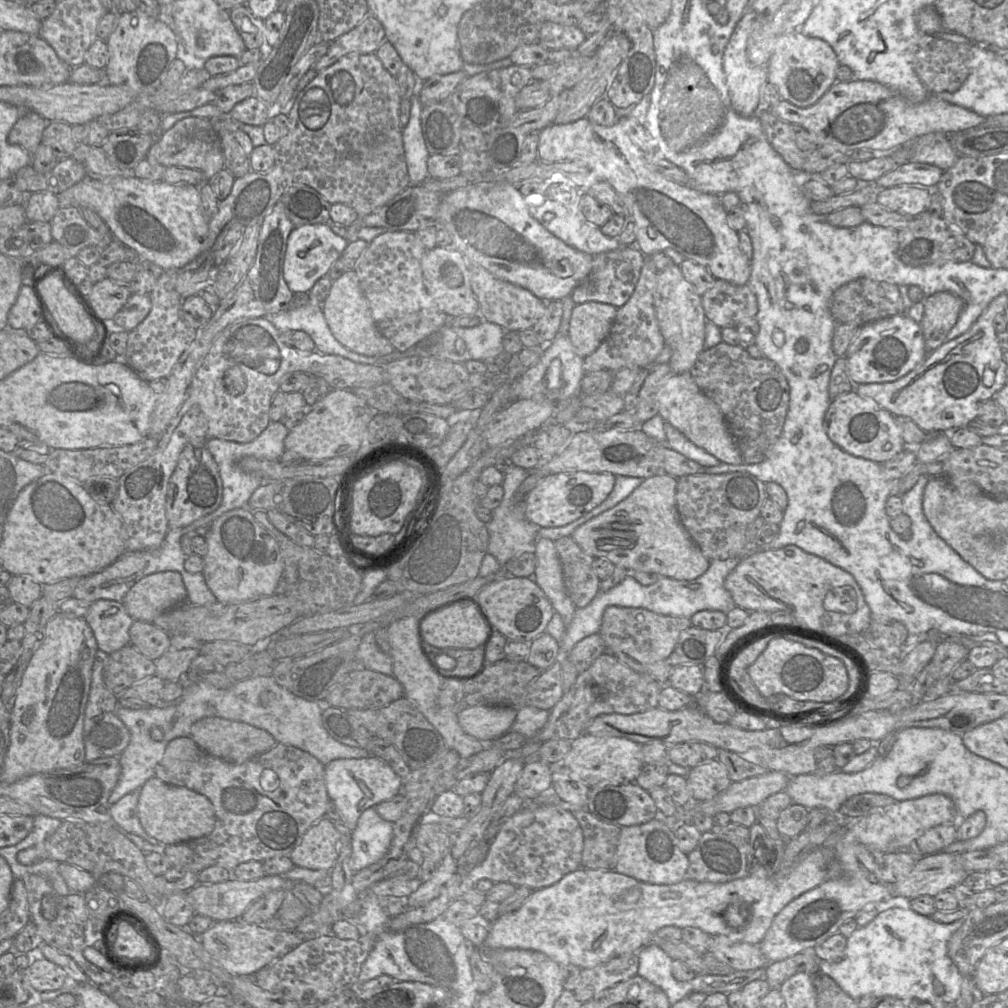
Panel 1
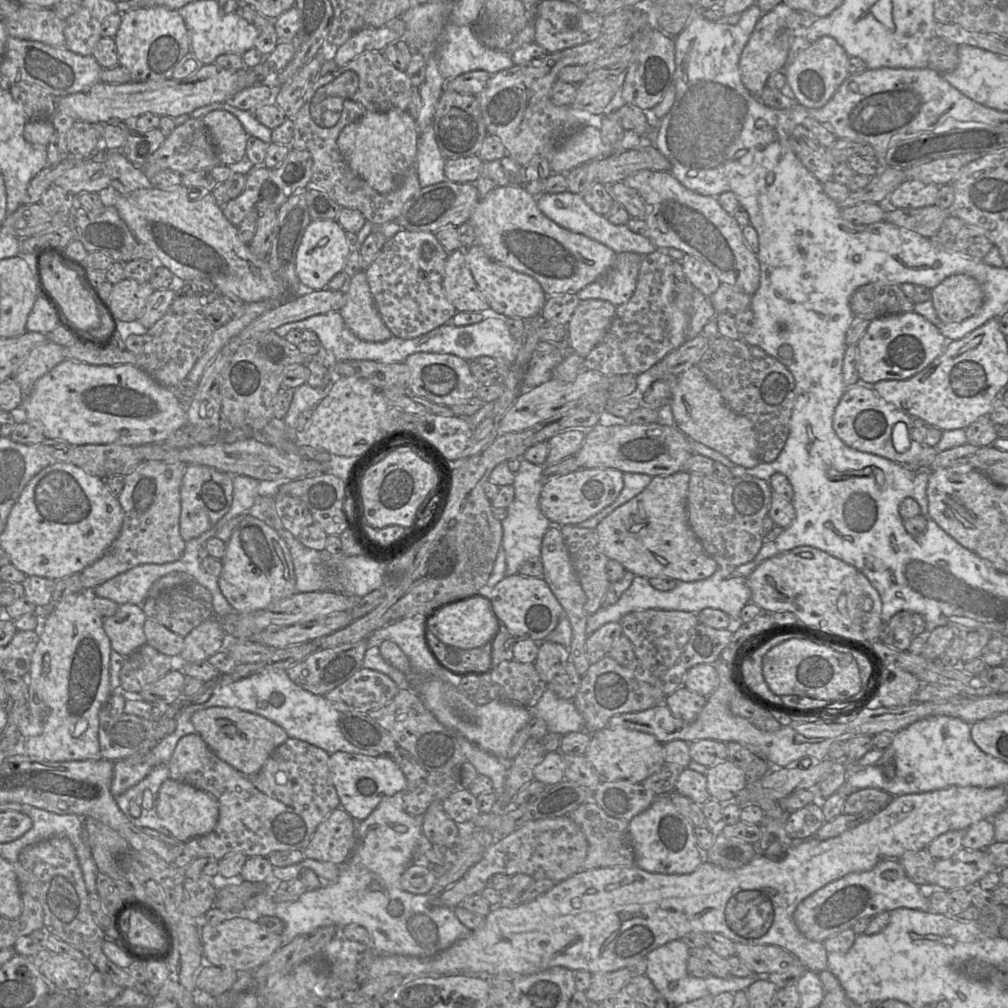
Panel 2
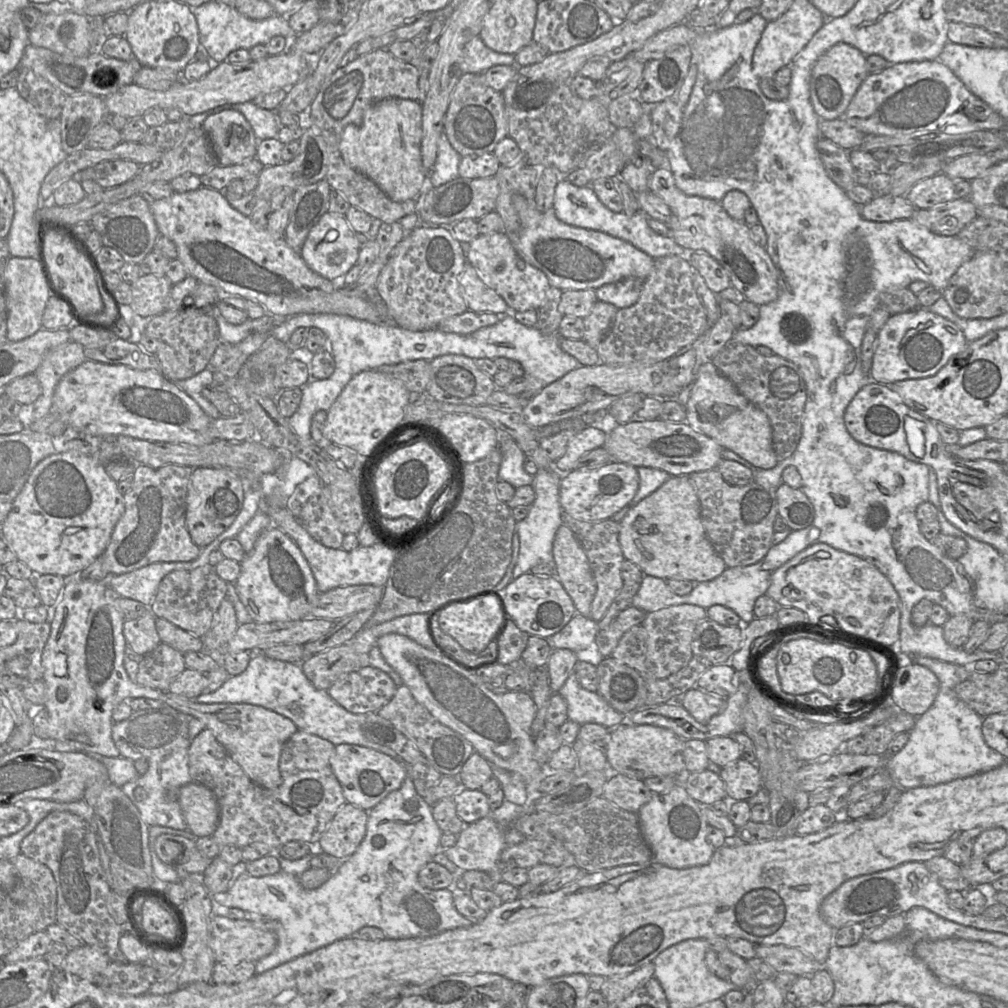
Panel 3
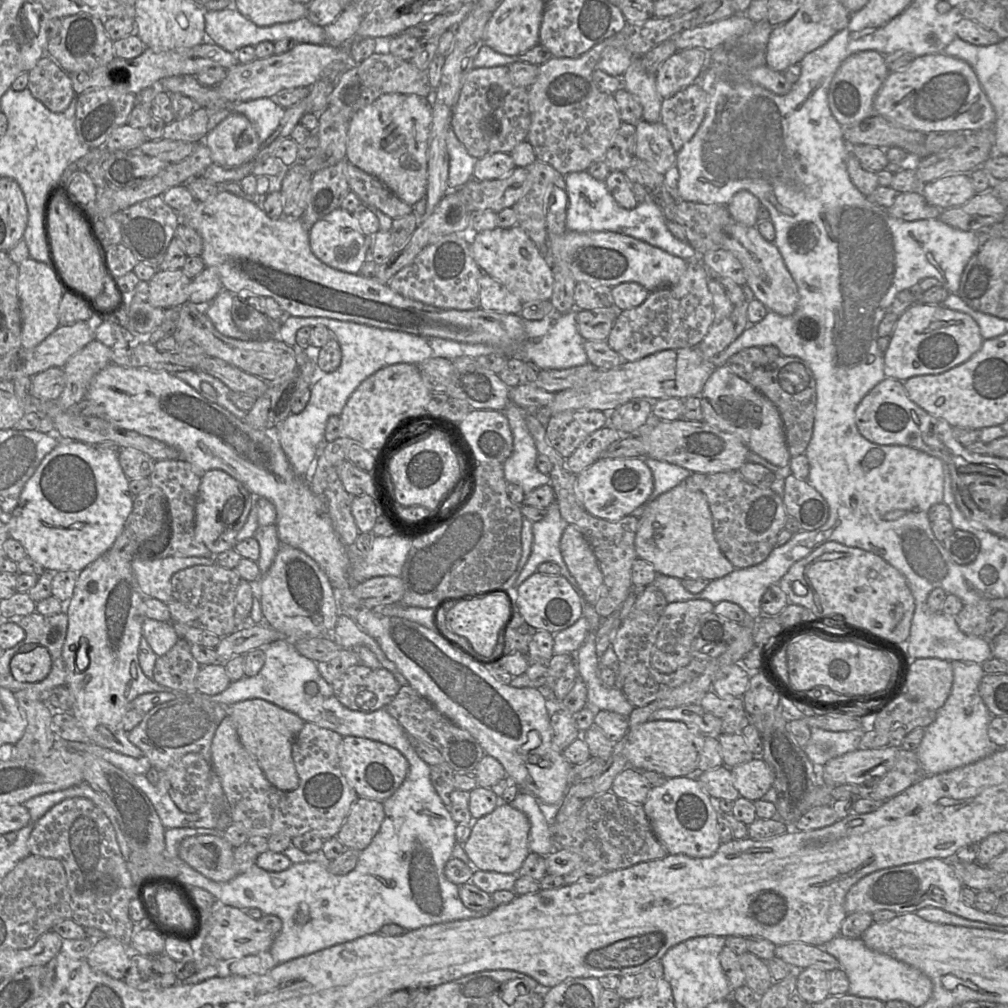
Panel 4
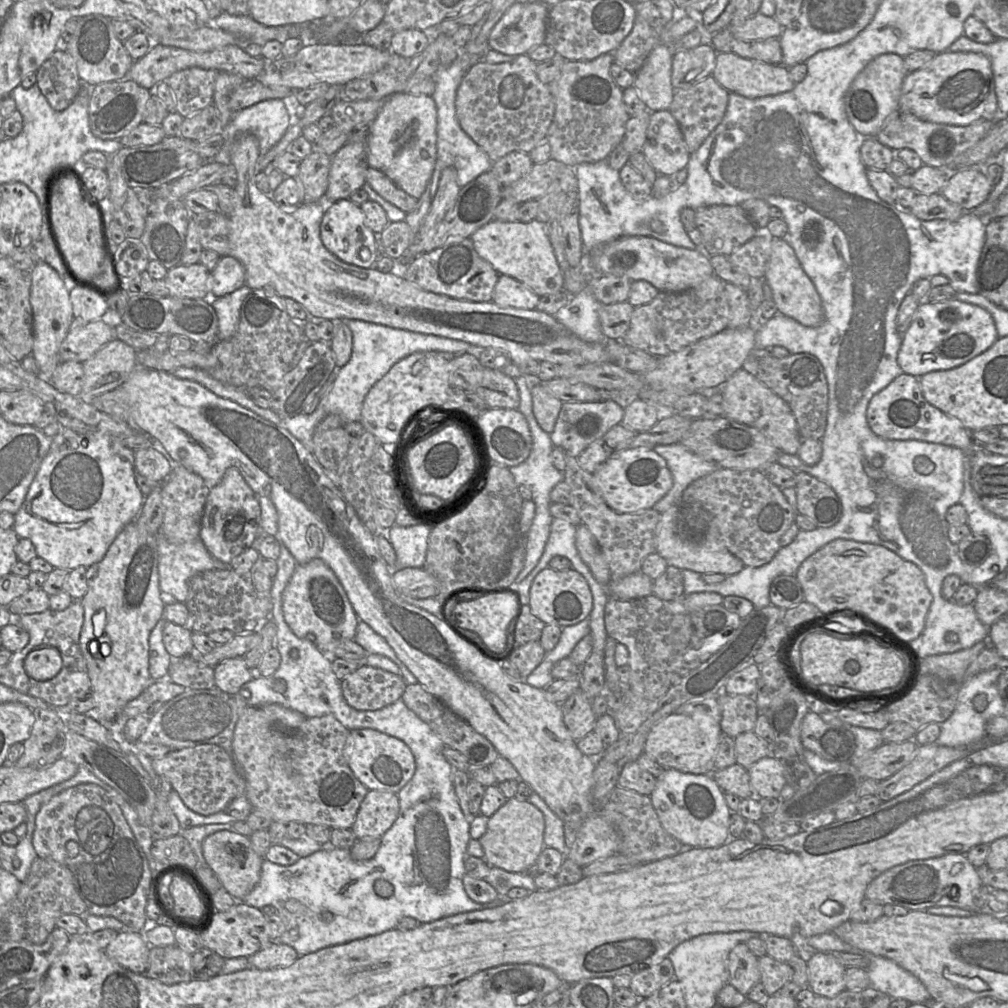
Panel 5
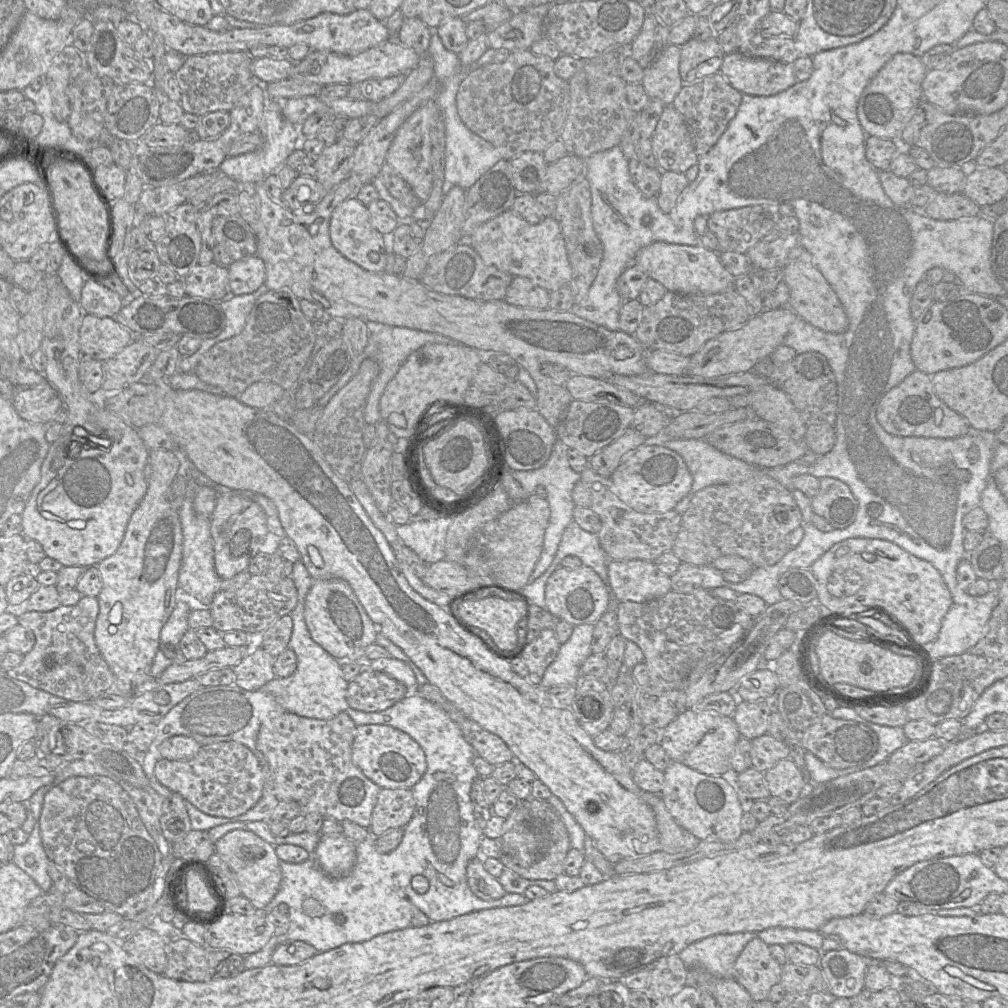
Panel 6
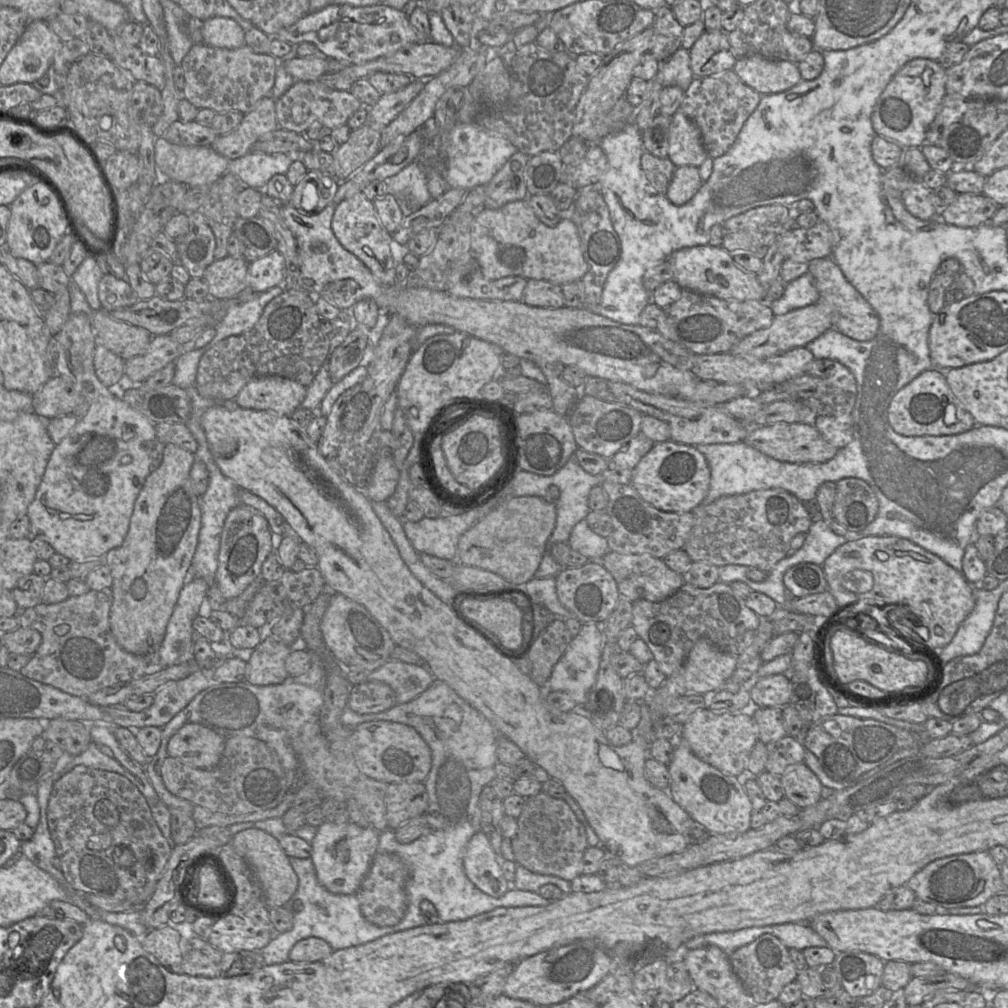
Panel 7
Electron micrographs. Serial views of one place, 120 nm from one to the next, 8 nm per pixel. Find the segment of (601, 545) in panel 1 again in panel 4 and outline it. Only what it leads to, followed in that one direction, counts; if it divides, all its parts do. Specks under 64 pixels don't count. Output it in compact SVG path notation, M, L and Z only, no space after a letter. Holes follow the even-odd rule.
M684 481L661 494L646 508L639 518L634 544L638 558L650 562L658 574L678 579L712 581L735 570L735 567L722 553L715 539L712 514L705 494L699 490L692 490Z

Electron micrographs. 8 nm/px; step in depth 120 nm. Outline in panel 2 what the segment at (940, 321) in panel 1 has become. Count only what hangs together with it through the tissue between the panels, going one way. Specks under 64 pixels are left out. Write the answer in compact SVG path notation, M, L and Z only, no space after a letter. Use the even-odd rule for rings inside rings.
M957 274L934 287L930 299L942 322L959 323L977 313L983 304L984 294L977 280Z

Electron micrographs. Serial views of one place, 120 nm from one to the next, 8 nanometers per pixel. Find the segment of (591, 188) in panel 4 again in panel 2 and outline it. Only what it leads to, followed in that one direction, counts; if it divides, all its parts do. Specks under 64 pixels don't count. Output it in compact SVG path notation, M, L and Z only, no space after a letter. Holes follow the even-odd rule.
M568 191L559 194L543 193L541 196L537 197L537 205L540 211L547 218L559 226L598 241L616 253L635 252L645 256L659 250L664 254L669 255L674 260L680 262L686 255L685 252L676 248L668 247L657 249L648 237L632 232L627 225L614 225L610 223L606 216L594 212L593 209L584 201L582 195L574 194Z

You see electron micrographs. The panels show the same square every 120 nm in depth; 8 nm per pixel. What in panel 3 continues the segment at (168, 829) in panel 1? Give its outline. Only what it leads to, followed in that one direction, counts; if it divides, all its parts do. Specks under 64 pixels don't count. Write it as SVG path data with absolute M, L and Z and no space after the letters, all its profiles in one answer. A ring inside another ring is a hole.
M187 783L180 787L178 803L190 832L198 838L213 834L220 819L220 807L209 788Z

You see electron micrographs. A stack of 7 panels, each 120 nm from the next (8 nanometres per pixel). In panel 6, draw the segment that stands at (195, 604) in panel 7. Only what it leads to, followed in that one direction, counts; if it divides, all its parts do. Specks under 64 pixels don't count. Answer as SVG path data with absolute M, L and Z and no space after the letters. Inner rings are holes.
M177 602L160 632L159 648L151 666L151 676L158 677L170 665L184 658L180 650L180 640L189 630L190 608L184 602Z

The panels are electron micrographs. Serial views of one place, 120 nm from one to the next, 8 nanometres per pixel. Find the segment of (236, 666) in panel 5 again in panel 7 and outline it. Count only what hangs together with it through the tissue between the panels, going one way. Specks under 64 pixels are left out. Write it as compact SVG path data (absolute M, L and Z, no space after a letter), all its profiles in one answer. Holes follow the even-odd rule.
M273 636L268 637L254 649L246 662L246 682L267 686L290 679L285 662L291 651L291 646L285 645Z

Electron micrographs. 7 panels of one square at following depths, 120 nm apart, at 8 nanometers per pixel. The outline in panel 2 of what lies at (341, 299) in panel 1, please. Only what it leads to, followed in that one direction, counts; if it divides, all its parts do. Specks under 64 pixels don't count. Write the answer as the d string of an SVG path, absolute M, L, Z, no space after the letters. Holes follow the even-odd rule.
M364 271L358 272L349 279L346 295L346 303L339 312L345 324L355 336L369 342L382 342L393 336L377 311Z

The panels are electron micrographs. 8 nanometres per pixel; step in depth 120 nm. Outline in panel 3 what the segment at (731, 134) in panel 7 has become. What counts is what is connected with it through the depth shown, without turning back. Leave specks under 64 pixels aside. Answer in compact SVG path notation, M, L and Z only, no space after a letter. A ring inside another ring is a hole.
M667 99L649 106L649 111L652 120L652 134L650 138L659 149L667 151L679 130L683 108L679 107L672 99Z

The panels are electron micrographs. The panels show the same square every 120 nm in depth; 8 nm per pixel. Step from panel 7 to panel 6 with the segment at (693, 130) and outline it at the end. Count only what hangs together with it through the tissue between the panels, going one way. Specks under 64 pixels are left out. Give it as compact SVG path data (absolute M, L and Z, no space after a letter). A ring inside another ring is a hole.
M672 105L664 108L651 142L658 169L662 171L685 173L699 161L690 131Z

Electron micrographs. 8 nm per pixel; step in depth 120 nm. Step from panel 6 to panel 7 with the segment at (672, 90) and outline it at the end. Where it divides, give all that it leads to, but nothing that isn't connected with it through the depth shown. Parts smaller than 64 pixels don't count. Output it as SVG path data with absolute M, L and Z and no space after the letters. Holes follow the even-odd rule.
M680 47L669 59L661 62L660 69L654 78L663 87L679 86L685 91L693 77L689 50Z

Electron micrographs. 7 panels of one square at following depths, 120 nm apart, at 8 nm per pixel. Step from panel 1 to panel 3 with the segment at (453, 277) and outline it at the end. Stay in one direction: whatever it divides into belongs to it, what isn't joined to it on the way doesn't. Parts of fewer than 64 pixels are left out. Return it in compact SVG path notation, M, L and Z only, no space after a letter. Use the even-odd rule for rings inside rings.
M468 262L459 277L459 284L468 310L492 312L497 315L505 315L506 312L513 311L505 300L483 281L477 270Z

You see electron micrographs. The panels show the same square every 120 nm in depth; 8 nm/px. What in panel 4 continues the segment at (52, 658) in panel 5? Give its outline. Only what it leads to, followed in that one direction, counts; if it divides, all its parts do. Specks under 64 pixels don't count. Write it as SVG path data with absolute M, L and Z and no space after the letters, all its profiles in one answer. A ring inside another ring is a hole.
M45 647L15 655L10 662L13 677L19 682L37 683L44 680L52 669L52 659Z

